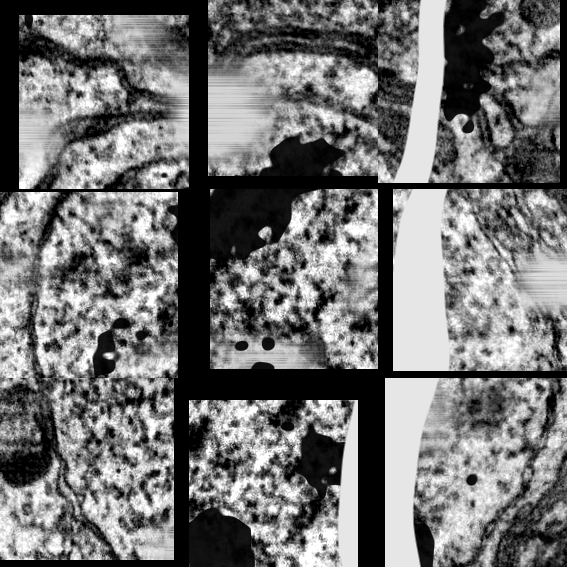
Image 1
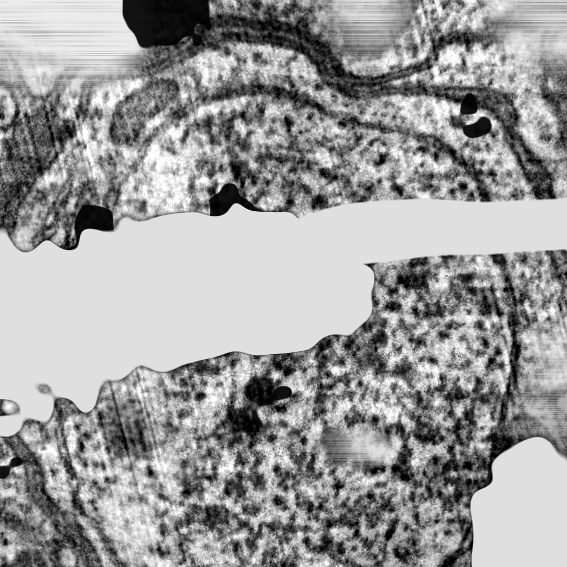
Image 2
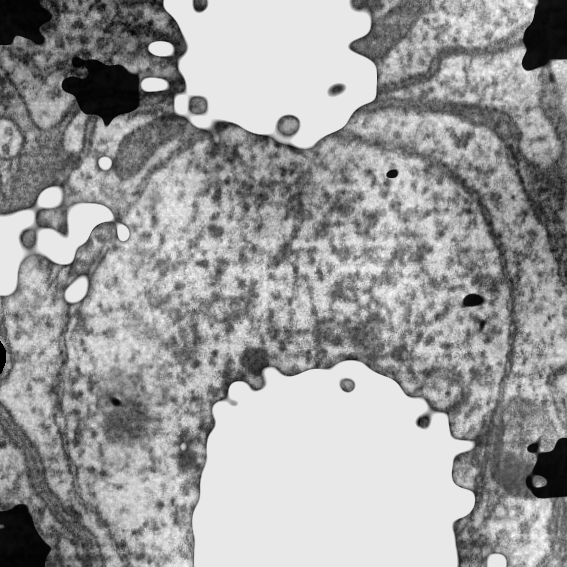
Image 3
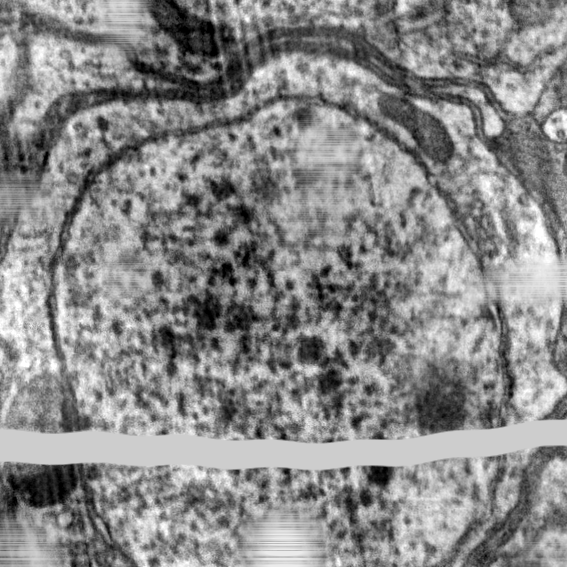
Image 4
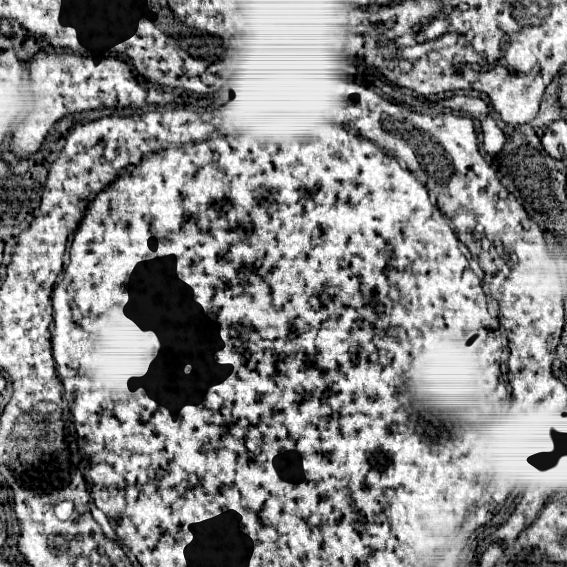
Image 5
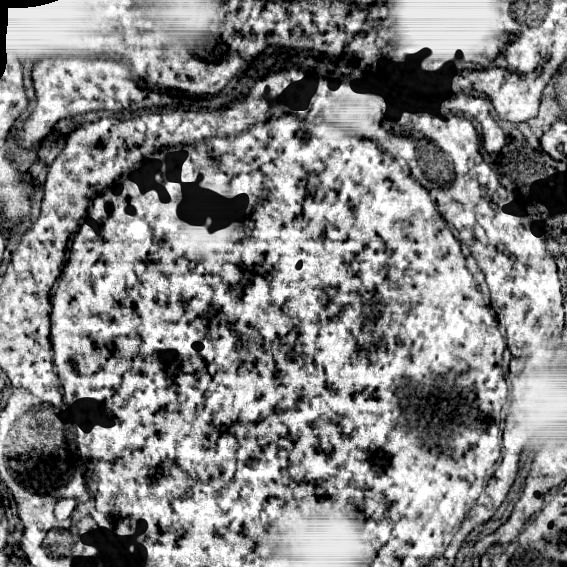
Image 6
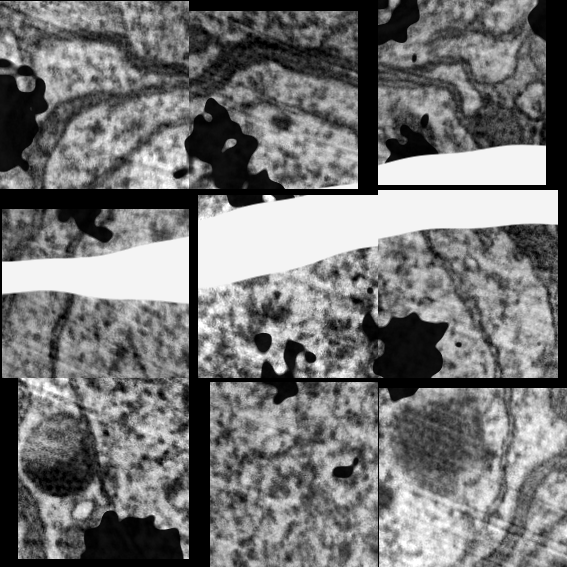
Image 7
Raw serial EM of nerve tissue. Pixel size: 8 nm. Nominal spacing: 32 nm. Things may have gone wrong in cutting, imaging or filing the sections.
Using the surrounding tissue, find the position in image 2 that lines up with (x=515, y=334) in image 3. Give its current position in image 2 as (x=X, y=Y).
(x=518, y=355)

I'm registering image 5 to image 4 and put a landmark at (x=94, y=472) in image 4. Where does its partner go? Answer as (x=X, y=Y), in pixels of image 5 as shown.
(x=94, y=460)

